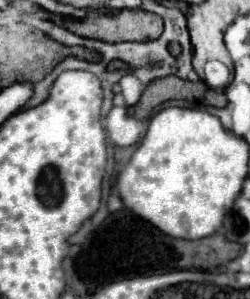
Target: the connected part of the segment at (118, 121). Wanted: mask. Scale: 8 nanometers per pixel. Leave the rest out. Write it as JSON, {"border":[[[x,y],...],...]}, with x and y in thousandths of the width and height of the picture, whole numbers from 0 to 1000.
{"border":[[[456,355],[424,395],[424,435],[464,488],[528,488],[560,468],[568,408],[512,388],[504,361]]]}

